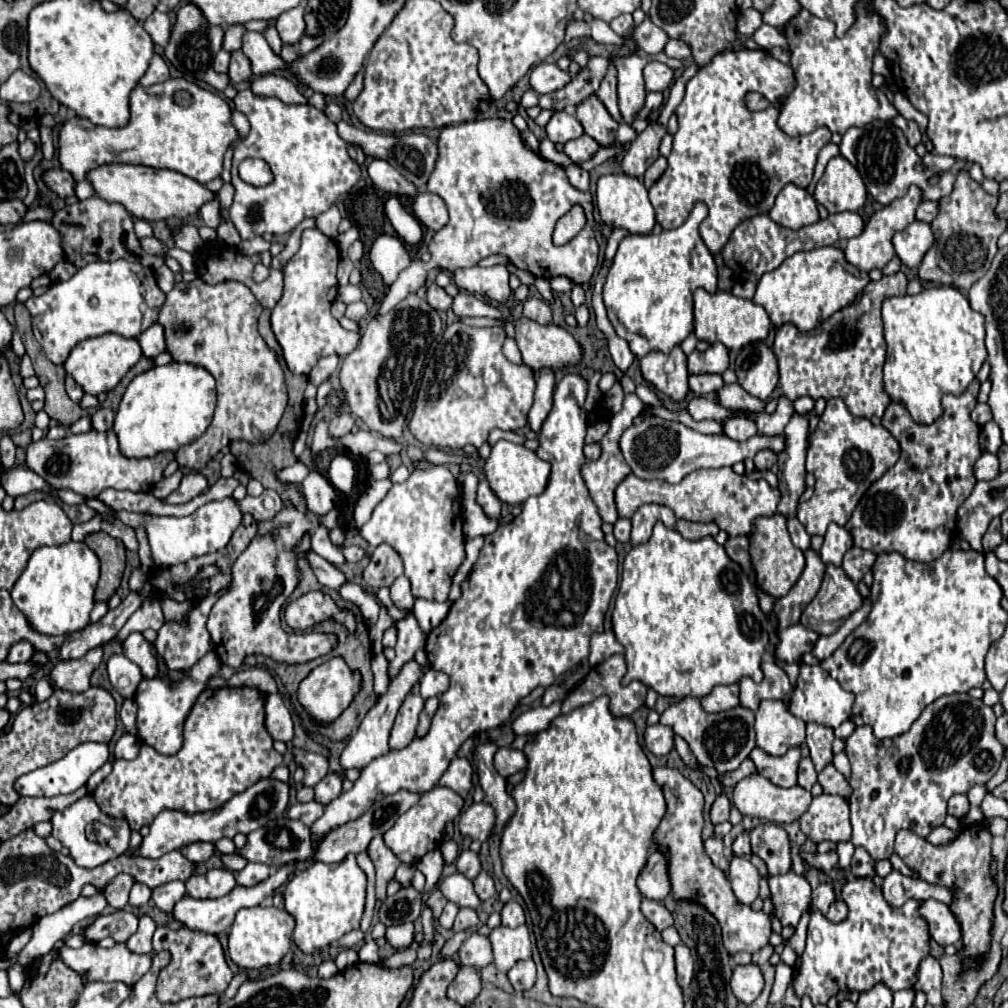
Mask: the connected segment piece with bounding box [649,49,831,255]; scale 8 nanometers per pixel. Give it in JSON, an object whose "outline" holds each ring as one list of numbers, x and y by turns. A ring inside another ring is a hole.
{"outline":[[761,49,727,51,721,55,715,55,715,59,707,67,699,69,697,75,689,79,685,99,677,107,679,131,673,137,673,151,667,157,669,167,657,179,657,183,649,189,649,199,651,199,651,205,655,207,657,223,663,229,675,229,681,223,685,223,685,219,689,217,689,211,693,209,693,203,701,201,709,209,709,215,701,225,701,237,709,247,709,251,717,255,723,251,725,243,729,241,733,229,739,223,771,211,777,193,787,183,793,183,801,189,805,189,811,183,817,155,831,141,831,131,827,127,819,127,813,133,799,135,799,137,791,137,791,135,785,135,785,131,781,131,781,127,777,125,777,115,781,113,781,103,785,101,785,95,789,95,793,87,795,87,793,69,773,59,769,51,761,51],[747,91,761,93,769,101,769,107,759,113,747,111,743,103,743,95]]}

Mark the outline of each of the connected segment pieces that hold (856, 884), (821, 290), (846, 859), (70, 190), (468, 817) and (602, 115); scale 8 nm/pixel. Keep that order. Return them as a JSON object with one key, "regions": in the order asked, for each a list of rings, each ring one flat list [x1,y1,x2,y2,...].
{"regions":[[[849,879,841,889,841,897,849,907,845,921,831,923,823,913,811,913,807,947,801,955,799,973,791,983,795,995,799,999,809,995,813,1005,819,1005,837,993,865,993,877,983,885,983,891,991,911,989,921,959,931,955,929,927,919,913,923,901,911,899,903,907,891,907,871,879]],[[819,247,811,251,801,251,785,259,775,271,765,273,757,283,757,293,753,301,761,305,773,325,793,323,801,331,811,331,827,317,831,317,841,307,849,305,869,283,869,275,857,271,847,263,843,249,839,247]],[[839,843,837,855,839,855,839,869,845,871,851,863,851,857,853,857,853,843]],[[53,169,53,171,47,171,43,175,45,183,61,197,61,199,67,199,67,197,73,197,75,193,75,181,73,181,73,175,69,175,69,171,63,171,63,169]],[[473,803,467,809,463,809,459,817,461,833,481,843,489,839,493,823,495,823,495,813,493,807,489,807,487,803]],[[595,95,577,105,577,119,585,133,599,145,613,145,619,123,609,115,609,111,605,111,605,105]]]}

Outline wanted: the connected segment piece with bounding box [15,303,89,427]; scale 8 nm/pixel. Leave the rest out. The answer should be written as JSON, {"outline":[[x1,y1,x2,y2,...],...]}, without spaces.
{"outline":[[23,303,15,305,15,329,19,331,39,383,45,389,45,413,63,427,69,427,77,419,89,415,87,409,81,409,65,393,65,369,61,365,53,365,41,351,41,345,35,341,31,331,31,315]]}

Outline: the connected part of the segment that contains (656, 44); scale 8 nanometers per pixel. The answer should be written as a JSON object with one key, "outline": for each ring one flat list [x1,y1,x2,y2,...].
{"outline":[[645,19,633,33,631,37,637,41,637,45,647,53,647,55,657,55,665,49,665,43,669,43,669,35,661,31,657,25,651,23,651,19]]}

